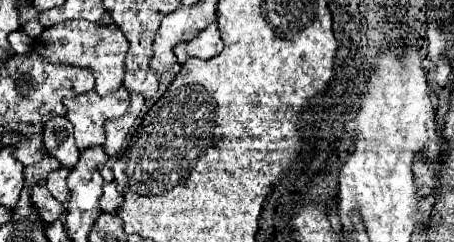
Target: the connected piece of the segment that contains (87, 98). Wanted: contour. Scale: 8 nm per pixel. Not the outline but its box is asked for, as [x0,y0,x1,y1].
[65,86,129,150]

